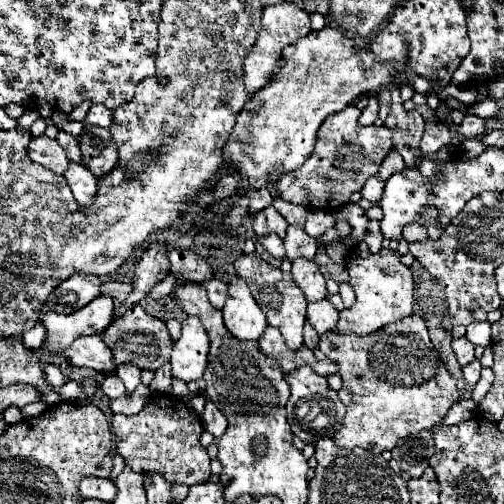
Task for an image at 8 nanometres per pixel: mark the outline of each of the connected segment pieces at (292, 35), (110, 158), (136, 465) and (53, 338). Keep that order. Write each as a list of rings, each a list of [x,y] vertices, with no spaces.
[[[281,2],[281,4],[273,4],[263,8],[263,16],[261,16],[261,30],[257,34],[257,40],[251,48],[251,52],[247,54],[247,58],[243,60],[243,76],[245,76],[245,88],[249,94],[255,94],[259,88],[263,88],[263,84],[267,84],[267,80],[271,80],[273,70],[279,66],[279,56],[281,50],[289,44],[295,44],[299,38],[309,34],[309,14],[299,8],[297,4],[291,2]]]
[[[89,122],[83,124],[83,132],[77,136],[81,154],[83,154],[83,164],[97,176],[109,174],[117,162],[119,162],[119,152],[117,146],[111,138],[111,132],[107,128],[93,126]]]
[[[155,394],[135,416],[115,414],[111,426],[117,436],[117,452],[125,458],[127,464],[131,464],[135,472],[157,472],[167,482],[185,486],[209,480],[209,454],[199,442],[203,424],[199,416],[191,408],[187,408],[183,401],[176,400],[173,396]]]
[[[109,294],[95,298],[87,308],[73,312],[69,316],[47,312],[43,324],[47,328],[45,350],[57,352],[59,348],[67,348],[75,336],[89,336],[101,334],[107,324],[113,320],[113,298]]]

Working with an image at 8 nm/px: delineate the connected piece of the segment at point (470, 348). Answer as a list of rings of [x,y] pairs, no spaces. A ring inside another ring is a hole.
[[[465,336],[463,338],[453,338],[453,352],[455,352],[461,366],[467,366],[469,362],[475,360],[475,346]]]

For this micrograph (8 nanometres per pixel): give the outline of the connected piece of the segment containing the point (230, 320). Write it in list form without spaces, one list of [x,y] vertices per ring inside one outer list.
[[[235,278],[229,284],[229,296],[223,308],[223,318],[227,330],[237,340],[259,340],[269,326],[267,316],[249,292],[243,278]]]

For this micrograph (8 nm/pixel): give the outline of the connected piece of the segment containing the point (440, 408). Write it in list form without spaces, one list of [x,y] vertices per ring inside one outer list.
[[[417,314],[367,336],[327,332],[319,338],[319,348],[339,364],[343,378],[339,398],[347,414],[333,436],[335,444],[343,448],[359,446],[373,454],[393,450],[399,438],[437,428],[447,410],[459,400],[455,380],[441,364],[429,340],[425,320]]]

